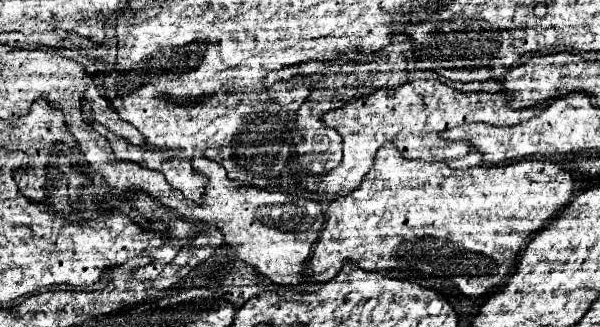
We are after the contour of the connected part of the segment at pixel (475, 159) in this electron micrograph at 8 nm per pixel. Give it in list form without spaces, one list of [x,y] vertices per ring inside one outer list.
[[[469,151],[463,159],[455,159],[453,163],[449,163],[451,167],[455,167],[455,169],[469,169],[469,167],[477,167],[477,165],[481,165],[481,155],[479,155],[479,151]]]

